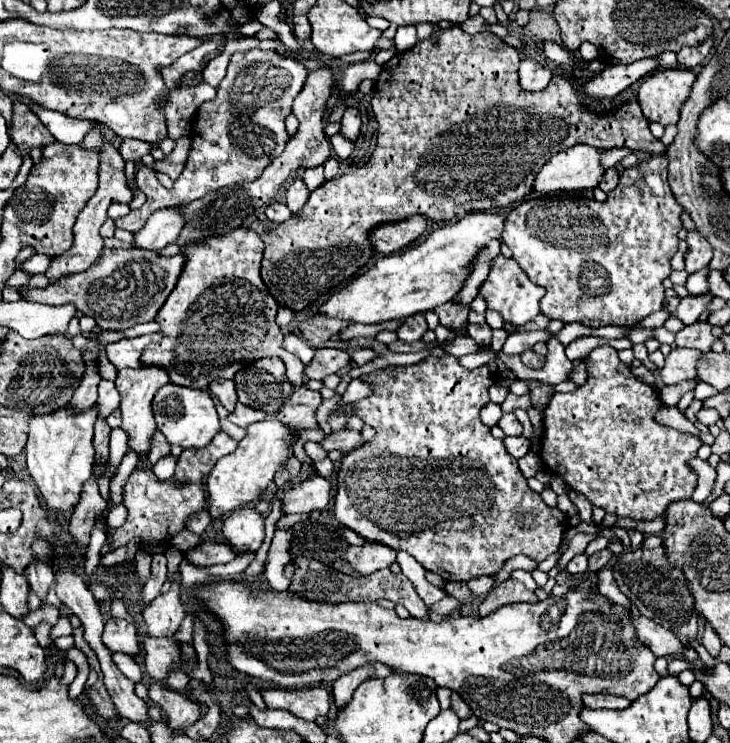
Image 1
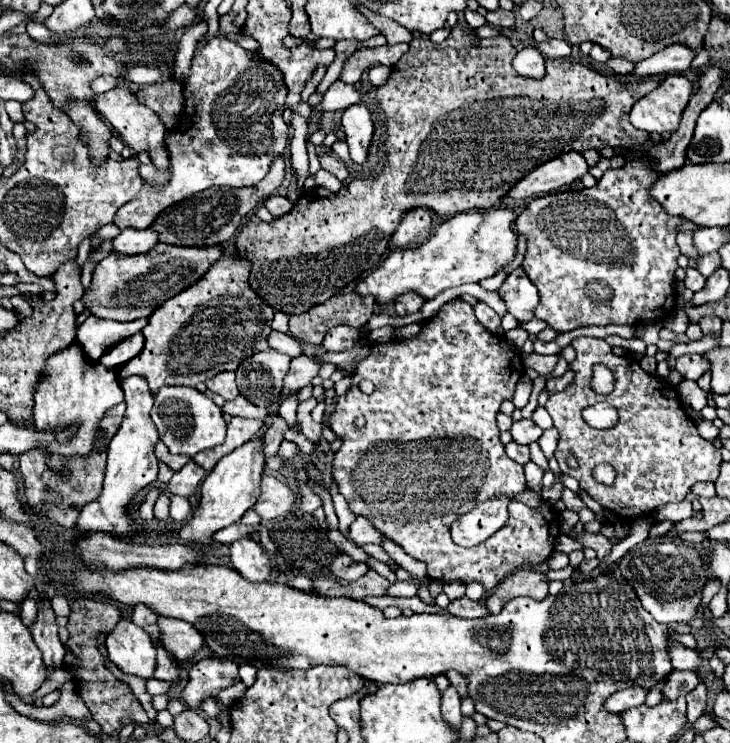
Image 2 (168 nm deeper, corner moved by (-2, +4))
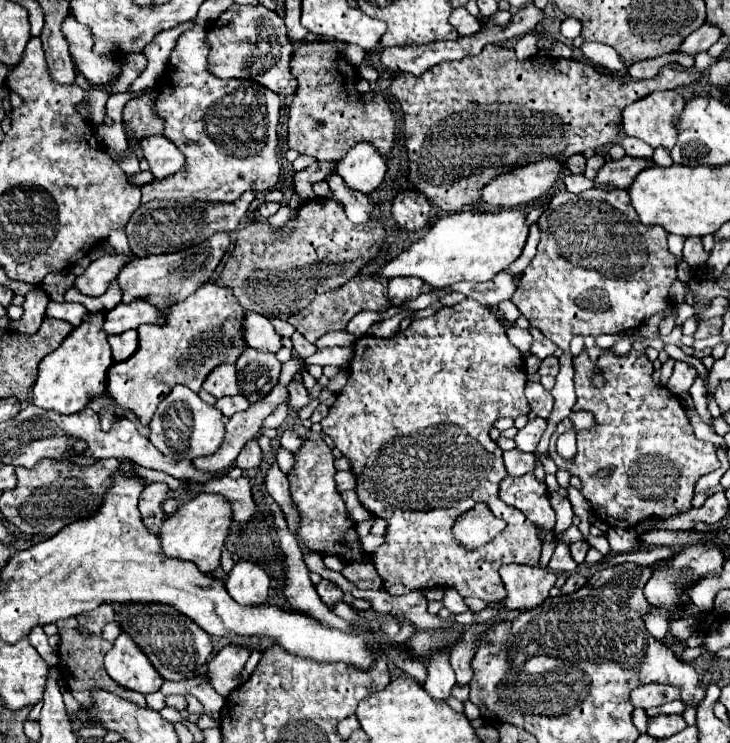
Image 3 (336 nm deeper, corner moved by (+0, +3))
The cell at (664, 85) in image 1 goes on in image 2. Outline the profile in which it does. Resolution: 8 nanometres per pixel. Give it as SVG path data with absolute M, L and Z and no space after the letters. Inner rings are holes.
M670 73L662 83L634 103L630 121L646 133L676 131L692 95L692 83L682 73Z

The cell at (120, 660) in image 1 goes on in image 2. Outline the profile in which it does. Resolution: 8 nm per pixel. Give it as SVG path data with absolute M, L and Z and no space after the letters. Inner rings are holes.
M146 679L146 691L150 695L162 695L168 693L168 681L160 681L160 679Z

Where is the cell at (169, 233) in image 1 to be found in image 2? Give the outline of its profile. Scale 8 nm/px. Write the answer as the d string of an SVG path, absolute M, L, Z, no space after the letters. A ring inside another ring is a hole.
M124 229L116 239L114 239L114 251L122 255L136 255L136 253L148 253L156 247L158 243L158 233L148 229Z

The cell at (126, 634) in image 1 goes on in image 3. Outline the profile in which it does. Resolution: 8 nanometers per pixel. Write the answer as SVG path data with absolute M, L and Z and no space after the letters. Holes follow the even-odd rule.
M120 634L116 638L114 648L104 658L104 666L112 680L140 694L158 692L164 682L162 676L154 672L154 666L146 660L144 652L138 652L134 640L130 640L126 634Z

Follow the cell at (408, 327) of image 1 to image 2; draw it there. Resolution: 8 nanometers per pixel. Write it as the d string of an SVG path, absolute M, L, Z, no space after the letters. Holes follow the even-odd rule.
M400 295L400 299L396 299L396 315L406 317L412 313L418 313L422 305L424 305L424 299L420 299L420 295Z

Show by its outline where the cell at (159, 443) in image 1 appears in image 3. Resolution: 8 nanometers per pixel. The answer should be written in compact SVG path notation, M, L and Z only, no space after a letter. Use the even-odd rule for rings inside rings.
M160 482L148 484L140 494L138 506L140 506L144 526L148 526L150 532L154 532L154 534L158 532L158 528L166 520L166 514L162 510L162 502L166 500L166 494L168 494L168 486L160 484Z

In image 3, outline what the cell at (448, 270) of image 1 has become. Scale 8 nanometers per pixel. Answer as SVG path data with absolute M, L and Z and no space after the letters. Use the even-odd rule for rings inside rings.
M496 210L496 212L460 212L440 218L428 234L404 250L398 258L382 268L382 276L416 276L434 288L444 288L454 282L474 280L486 282L500 270L508 268L520 254L528 238L526 212L522 210Z

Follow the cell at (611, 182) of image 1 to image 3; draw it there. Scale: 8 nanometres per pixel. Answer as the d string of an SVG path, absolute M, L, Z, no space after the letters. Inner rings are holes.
M594 154L592 158L588 158L588 162L586 162L586 172L584 172L584 176L586 178L594 178L596 176L596 172L602 168L602 164L604 164L606 160L604 160L604 156L602 154Z

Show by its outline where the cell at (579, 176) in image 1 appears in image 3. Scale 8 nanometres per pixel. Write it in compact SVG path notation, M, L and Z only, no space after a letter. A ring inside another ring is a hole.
M546 158L540 162L532 162L496 176L482 188L480 198L482 202L498 208L514 208L538 200L546 192L550 192L550 188L560 178L560 172L562 166L556 160Z

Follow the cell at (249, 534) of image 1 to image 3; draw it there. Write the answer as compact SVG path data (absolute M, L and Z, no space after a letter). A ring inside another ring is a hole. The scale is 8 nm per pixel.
M238 562L226 580L228 594L242 606L262 606L268 600L270 576L254 562Z

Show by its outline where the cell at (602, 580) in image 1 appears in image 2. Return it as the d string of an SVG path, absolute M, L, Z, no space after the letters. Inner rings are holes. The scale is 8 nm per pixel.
M586 533L582 539L578 539L584 547L592 547L594 551L596 551L596 555L598 555L598 559L602 561L602 559L606 559L608 555L610 555L610 551L612 551L612 543L610 543L610 539L606 539L604 535L600 535L600 533L596 533L596 535L592 535L592 533Z

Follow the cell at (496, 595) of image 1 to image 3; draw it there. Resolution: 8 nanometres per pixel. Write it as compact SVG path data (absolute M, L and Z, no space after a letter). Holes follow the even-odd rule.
M502 566L500 578L506 586L506 610L532 610L540 606L550 588L556 584L556 574L542 566Z

